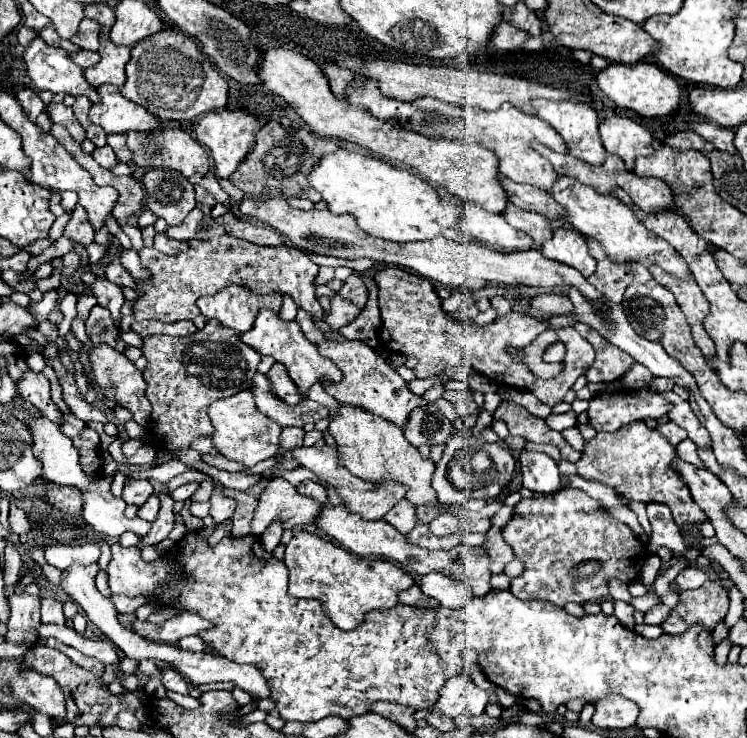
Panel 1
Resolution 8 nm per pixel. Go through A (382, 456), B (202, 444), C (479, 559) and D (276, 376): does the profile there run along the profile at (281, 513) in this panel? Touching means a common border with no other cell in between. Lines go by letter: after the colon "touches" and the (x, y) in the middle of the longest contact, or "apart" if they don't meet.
A: apart
B: apart
C: touches (316, 514)
D: apart

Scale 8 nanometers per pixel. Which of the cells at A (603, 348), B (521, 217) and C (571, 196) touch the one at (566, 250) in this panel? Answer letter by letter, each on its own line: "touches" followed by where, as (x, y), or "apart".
A: apart
B: touches (550, 239)
C: touches (576, 230)

